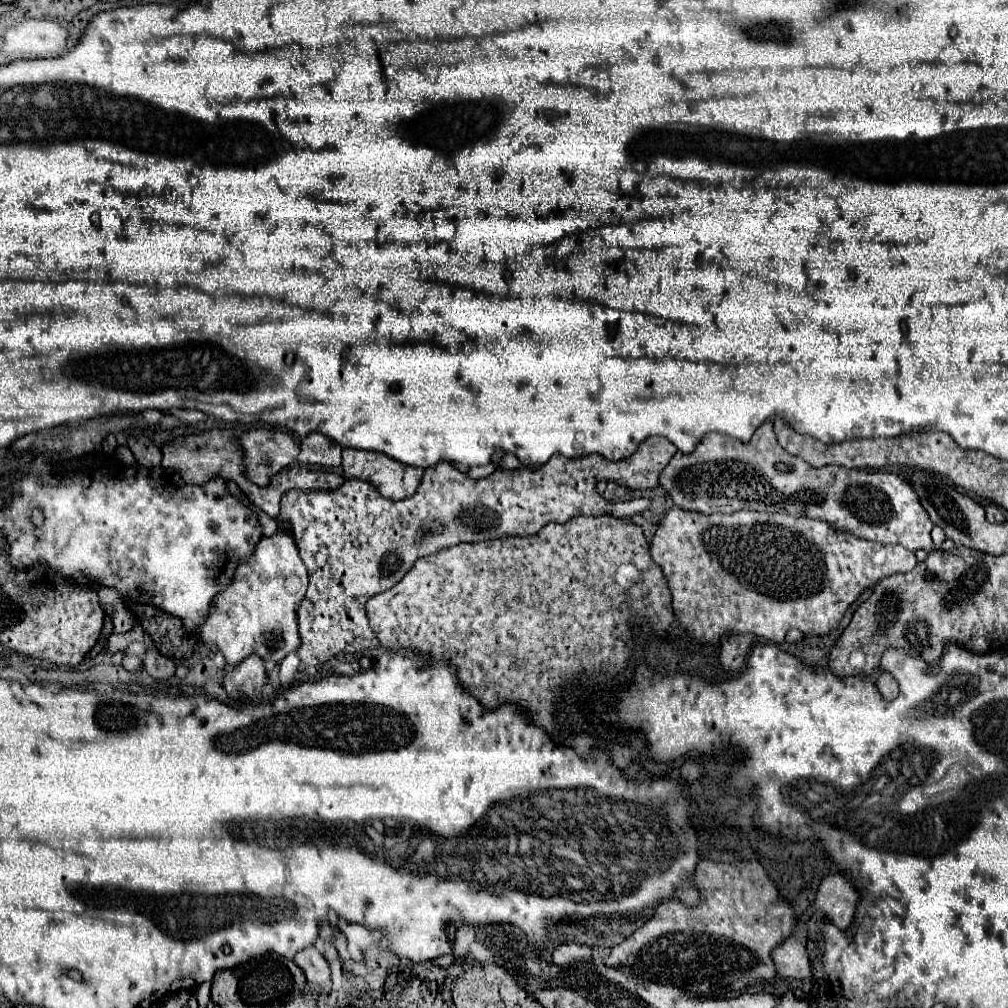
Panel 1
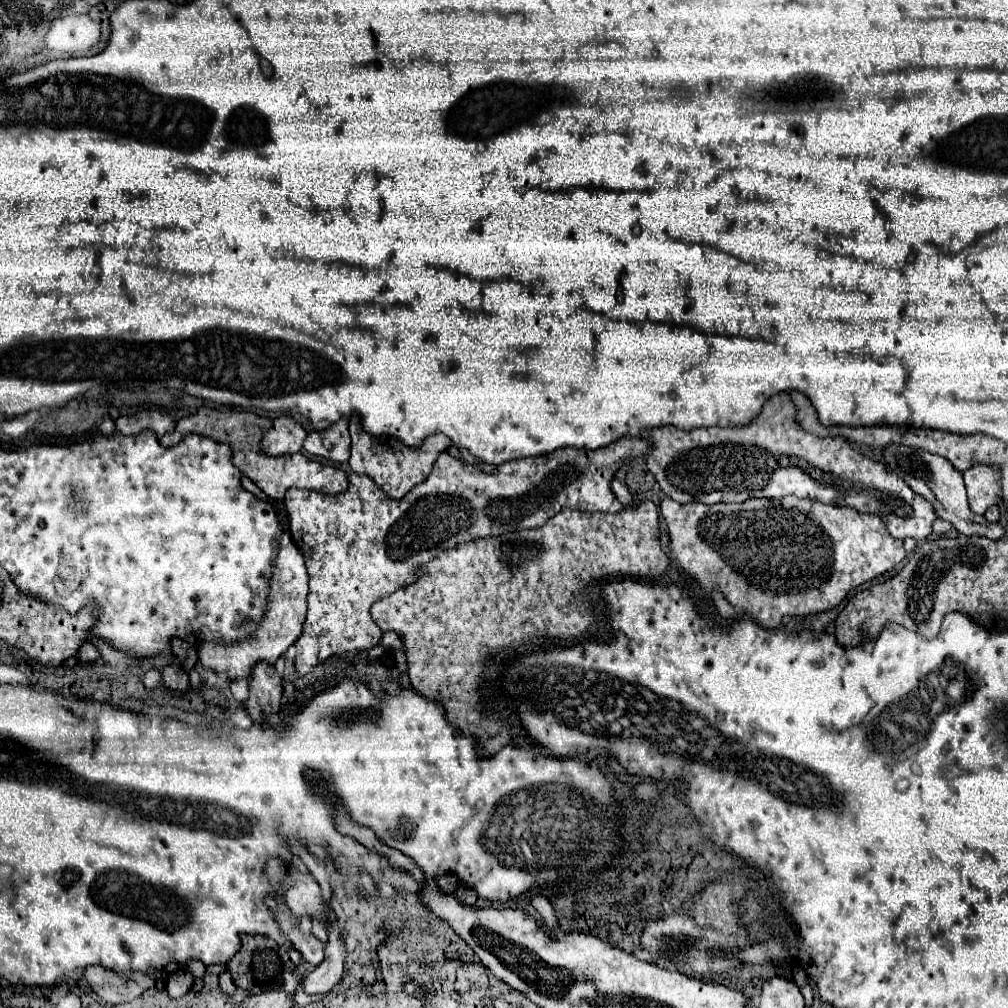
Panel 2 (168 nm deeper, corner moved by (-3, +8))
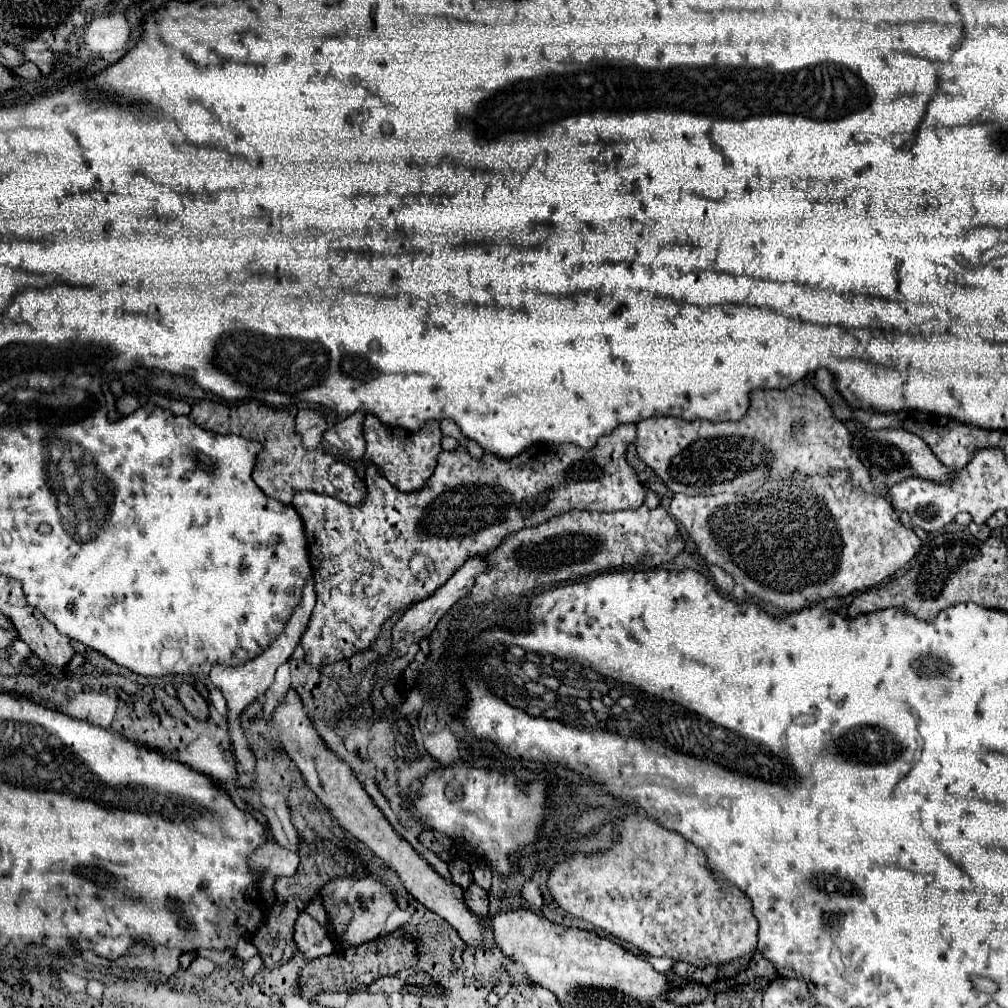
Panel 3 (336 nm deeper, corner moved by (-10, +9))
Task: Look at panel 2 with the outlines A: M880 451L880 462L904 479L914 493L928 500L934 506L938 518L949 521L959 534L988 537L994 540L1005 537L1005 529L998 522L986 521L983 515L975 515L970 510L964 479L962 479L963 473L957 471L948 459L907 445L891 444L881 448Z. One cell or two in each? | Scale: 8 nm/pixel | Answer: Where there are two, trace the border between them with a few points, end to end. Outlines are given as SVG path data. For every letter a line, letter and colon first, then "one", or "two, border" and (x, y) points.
A: one

